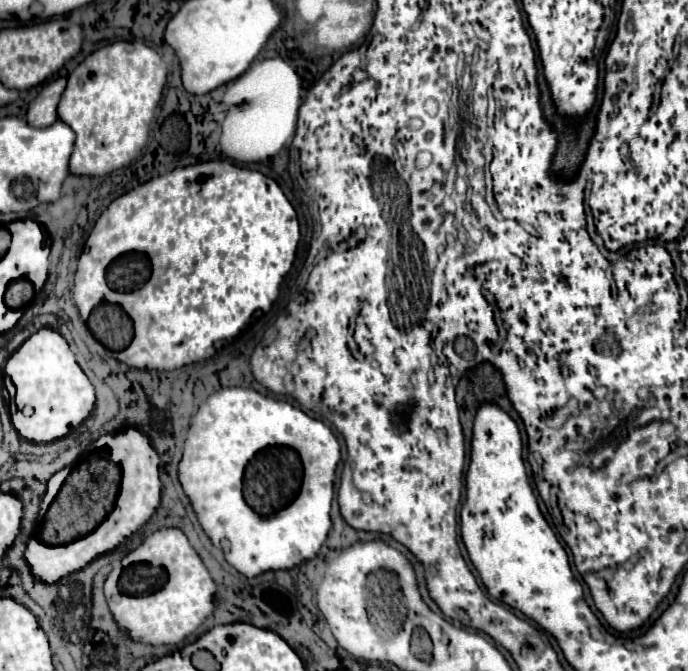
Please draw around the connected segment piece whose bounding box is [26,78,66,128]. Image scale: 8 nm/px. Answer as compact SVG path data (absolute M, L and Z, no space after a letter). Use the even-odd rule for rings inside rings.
M56 78L42 88L42 92L28 104L26 122L34 128L44 128L56 122L56 106L64 92L66 78Z

